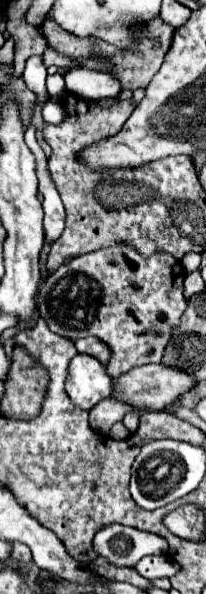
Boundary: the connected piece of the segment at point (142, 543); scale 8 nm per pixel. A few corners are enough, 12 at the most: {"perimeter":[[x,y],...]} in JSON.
{"perimeter":[[120,523],[94,535],[94,553],[116,567],[162,555],[168,543]]}

